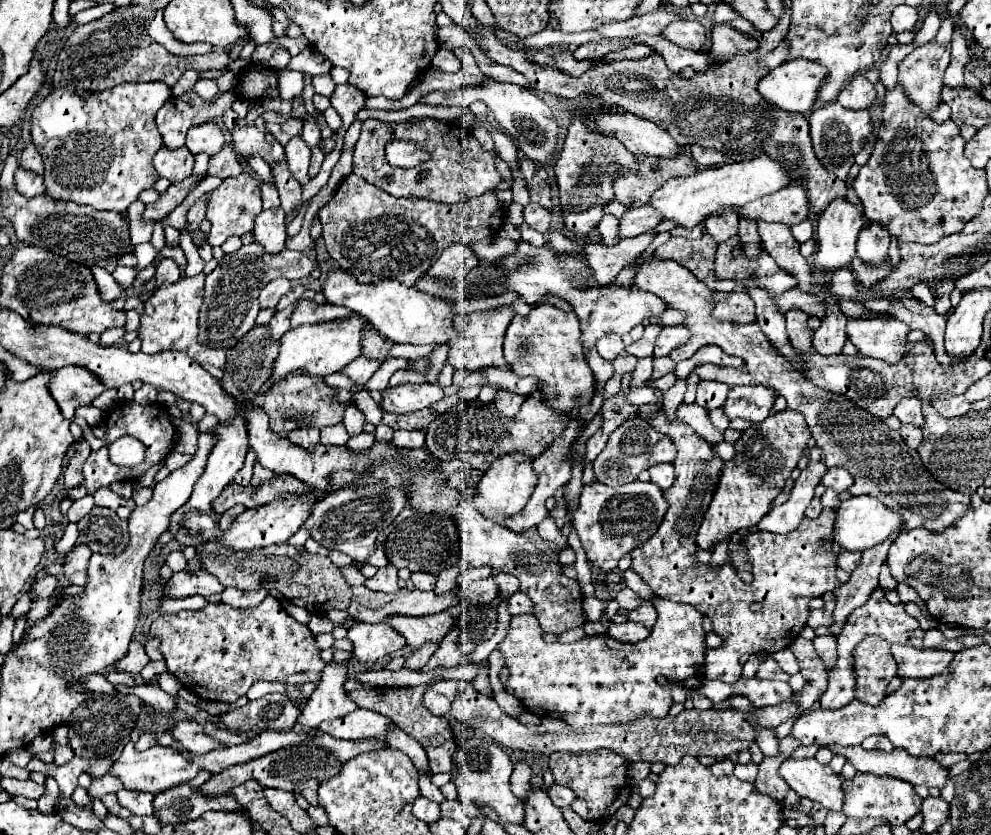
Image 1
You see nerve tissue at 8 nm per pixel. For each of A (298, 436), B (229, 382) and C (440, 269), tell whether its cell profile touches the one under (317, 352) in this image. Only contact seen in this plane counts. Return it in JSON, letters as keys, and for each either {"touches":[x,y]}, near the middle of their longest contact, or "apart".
{"A":"apart","B":{"touches":[272,364]},"C":"apart"}

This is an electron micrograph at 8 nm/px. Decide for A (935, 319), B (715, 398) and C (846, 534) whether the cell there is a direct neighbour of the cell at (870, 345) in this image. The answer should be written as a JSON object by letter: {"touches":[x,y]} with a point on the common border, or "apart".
{"A":{"touches":[906,324]},"B":"apart","C":"apart"}

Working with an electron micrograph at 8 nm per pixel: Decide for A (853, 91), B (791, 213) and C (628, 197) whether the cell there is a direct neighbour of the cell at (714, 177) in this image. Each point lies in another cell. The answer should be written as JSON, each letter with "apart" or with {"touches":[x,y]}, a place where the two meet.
{"A":"apart","B":{"touches":[766,194]},"C":{"touches":[668,180]}}

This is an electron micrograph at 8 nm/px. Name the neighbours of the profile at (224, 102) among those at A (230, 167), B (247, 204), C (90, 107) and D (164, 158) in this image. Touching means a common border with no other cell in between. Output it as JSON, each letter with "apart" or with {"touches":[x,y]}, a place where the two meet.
{"A":"apart","B":"apart","C":{"touches":[156,122]},"D":{"touches":[172,149]}}

